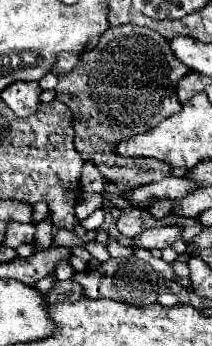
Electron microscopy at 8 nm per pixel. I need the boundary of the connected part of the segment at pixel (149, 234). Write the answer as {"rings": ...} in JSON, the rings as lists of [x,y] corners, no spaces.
{"rings":[[[169,226],[169,228],[151,228],[145,230],[143,234],[139,234],[139,238],[131,238],[133,240],[133,248],[145,248],[145,250],[153,250],[153,248],[167,248],[171,246],[177,238],[181,238],[179,228],[177,226]]]}

